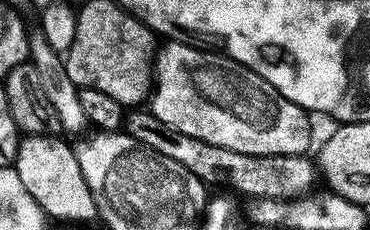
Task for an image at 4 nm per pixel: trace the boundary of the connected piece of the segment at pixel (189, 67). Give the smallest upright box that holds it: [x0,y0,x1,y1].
[150,40,312,155]

